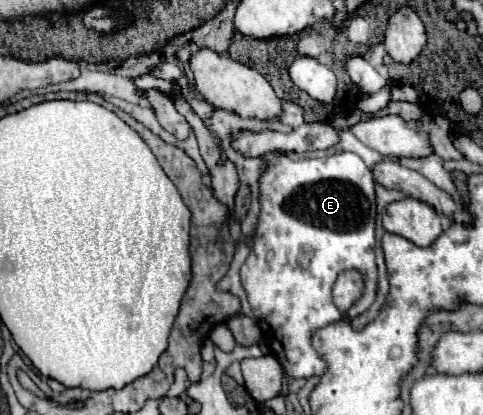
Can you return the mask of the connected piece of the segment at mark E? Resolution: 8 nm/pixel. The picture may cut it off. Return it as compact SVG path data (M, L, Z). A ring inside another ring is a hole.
M352 152L326 158L290 160L286 154L268 154L266 172L260 178L260 216L254 234L254 246L240 274L254 316L270 354L282 364L290 378L322 376L326 362L312 346L312 332L334 324L342 312L332 302L332 286L344 270L358 270L364 276L364 292L350 306L348 316L354 318L370 308L376 294L376 262L374 262L374 176L370 168Z

